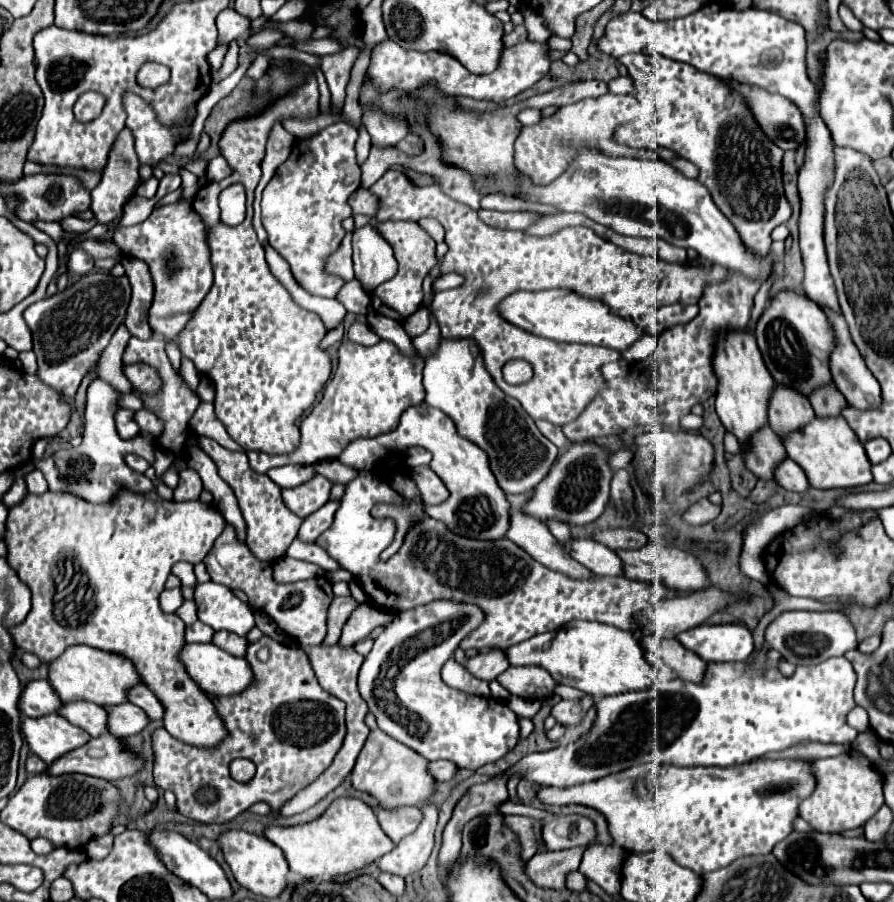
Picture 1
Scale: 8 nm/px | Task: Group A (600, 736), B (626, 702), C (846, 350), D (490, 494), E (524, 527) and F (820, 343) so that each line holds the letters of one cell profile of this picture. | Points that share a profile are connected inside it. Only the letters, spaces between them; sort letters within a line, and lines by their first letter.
A B
C
D
E
F

